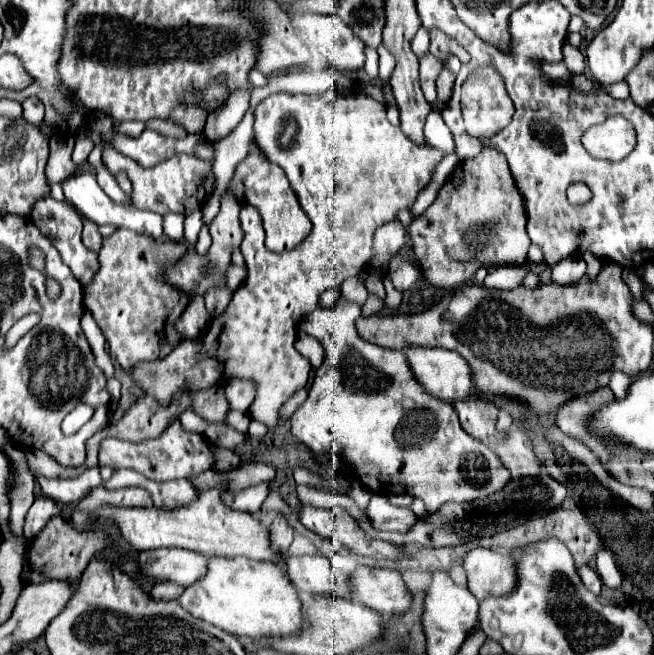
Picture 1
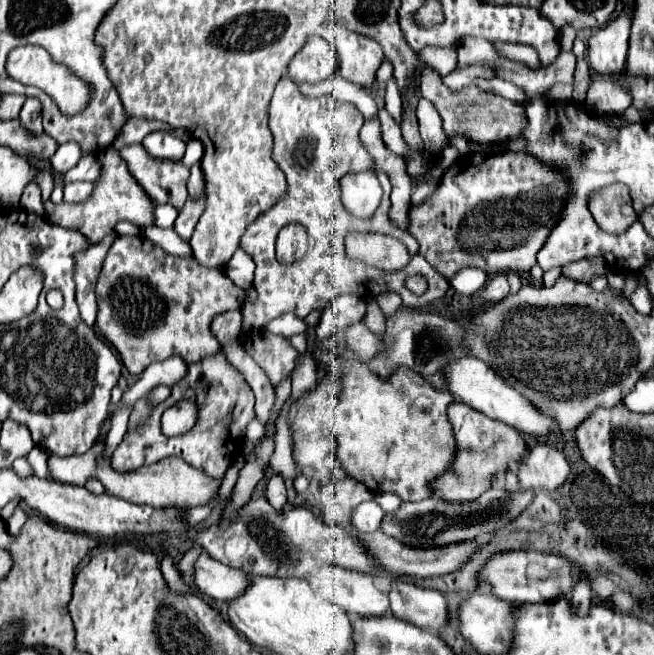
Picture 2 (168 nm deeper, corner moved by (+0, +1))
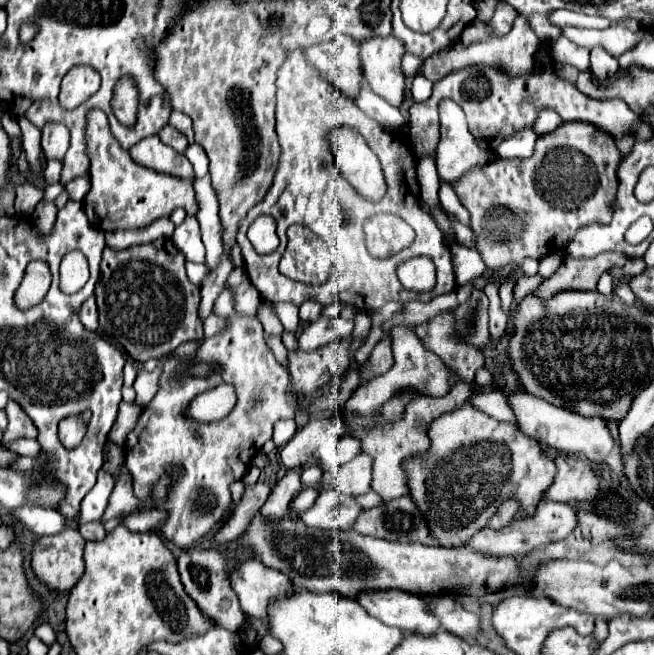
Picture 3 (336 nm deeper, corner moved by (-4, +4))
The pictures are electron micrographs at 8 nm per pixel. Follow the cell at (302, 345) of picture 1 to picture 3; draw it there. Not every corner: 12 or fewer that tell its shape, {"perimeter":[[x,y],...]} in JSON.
{"perimeter":[[271,304],[288,332],[298,328],[298,306]]}

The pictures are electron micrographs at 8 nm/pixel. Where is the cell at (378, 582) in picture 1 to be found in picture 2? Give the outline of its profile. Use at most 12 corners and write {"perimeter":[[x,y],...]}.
{"perimeter":[[392,581],[392,615],[438,631],[448,617],[444,595]]}

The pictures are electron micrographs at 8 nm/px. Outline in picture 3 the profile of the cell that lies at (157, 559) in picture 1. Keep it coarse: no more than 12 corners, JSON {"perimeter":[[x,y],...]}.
{"perimeter":[[244,560],[232,572],[242,610],[268,624],[272,600],[294,592],[286,574]]}

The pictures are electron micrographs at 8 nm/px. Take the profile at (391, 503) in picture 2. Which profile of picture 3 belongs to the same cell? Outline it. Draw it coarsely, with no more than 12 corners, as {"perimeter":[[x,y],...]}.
{"perimeter":[[372,490],[366,494],[354,496],[362,508],[380,506]]}

